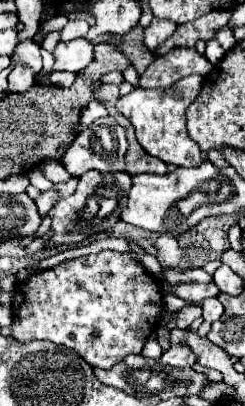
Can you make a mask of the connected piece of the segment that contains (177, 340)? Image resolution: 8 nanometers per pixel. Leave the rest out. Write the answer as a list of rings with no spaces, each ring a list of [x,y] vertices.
[[[183,329],[171,331],[171,347],[161,355],[161,363],[171,367],[191,367],[197,363],[197,355],[193,355],[191,347],[185,347],[185,343],[181,343],[185,335],[189,335],[189,331]]]

